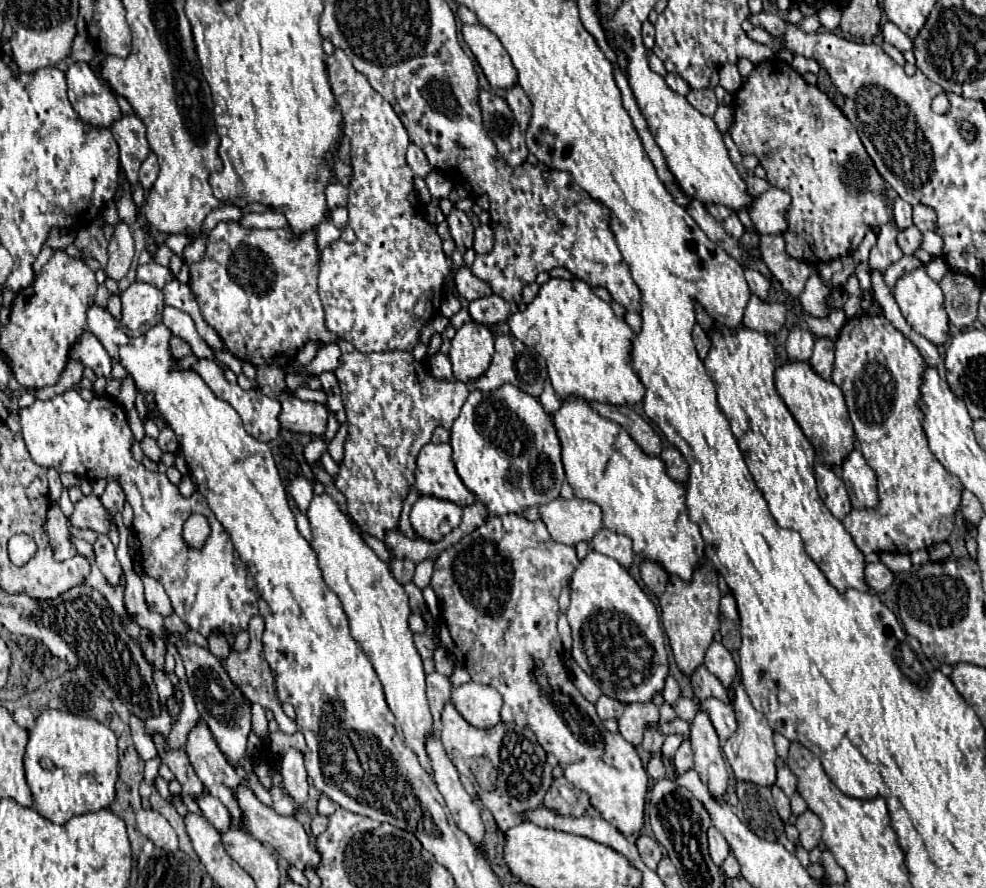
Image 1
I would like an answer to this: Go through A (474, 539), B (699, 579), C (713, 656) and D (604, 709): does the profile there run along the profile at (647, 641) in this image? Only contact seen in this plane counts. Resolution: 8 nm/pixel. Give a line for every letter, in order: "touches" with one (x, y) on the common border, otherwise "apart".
A: touches (573, 571)
B: touches (660, 622)
C: apart
D: touches (613, 698)

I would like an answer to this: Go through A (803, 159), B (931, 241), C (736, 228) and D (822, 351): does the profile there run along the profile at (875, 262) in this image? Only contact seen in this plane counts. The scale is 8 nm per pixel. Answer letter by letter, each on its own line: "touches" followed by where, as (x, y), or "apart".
A: touches (883, 225)
B: apart
C: apart
D: apart

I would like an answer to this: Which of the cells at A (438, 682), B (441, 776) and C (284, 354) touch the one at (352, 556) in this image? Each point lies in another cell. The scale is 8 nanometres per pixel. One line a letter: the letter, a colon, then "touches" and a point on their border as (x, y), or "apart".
A: touches (428, 702)
B: touches (428, 754)
C: apart

